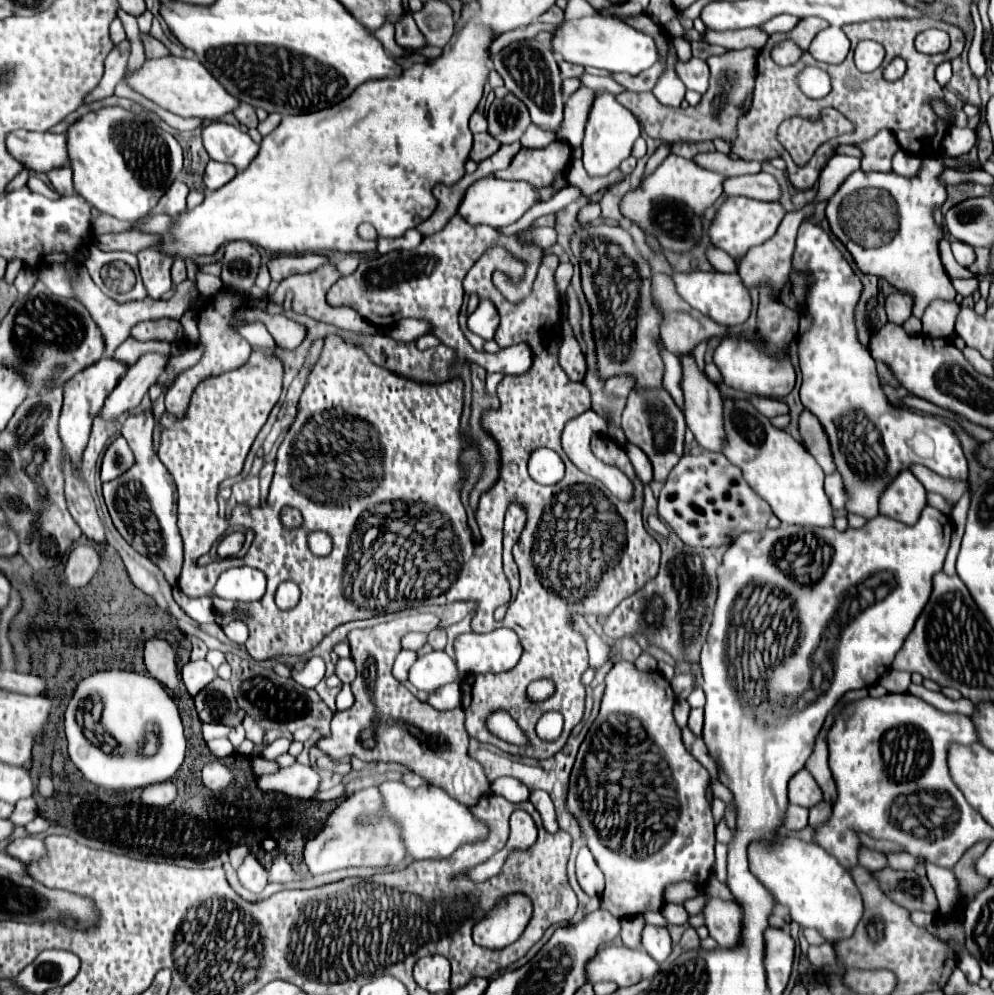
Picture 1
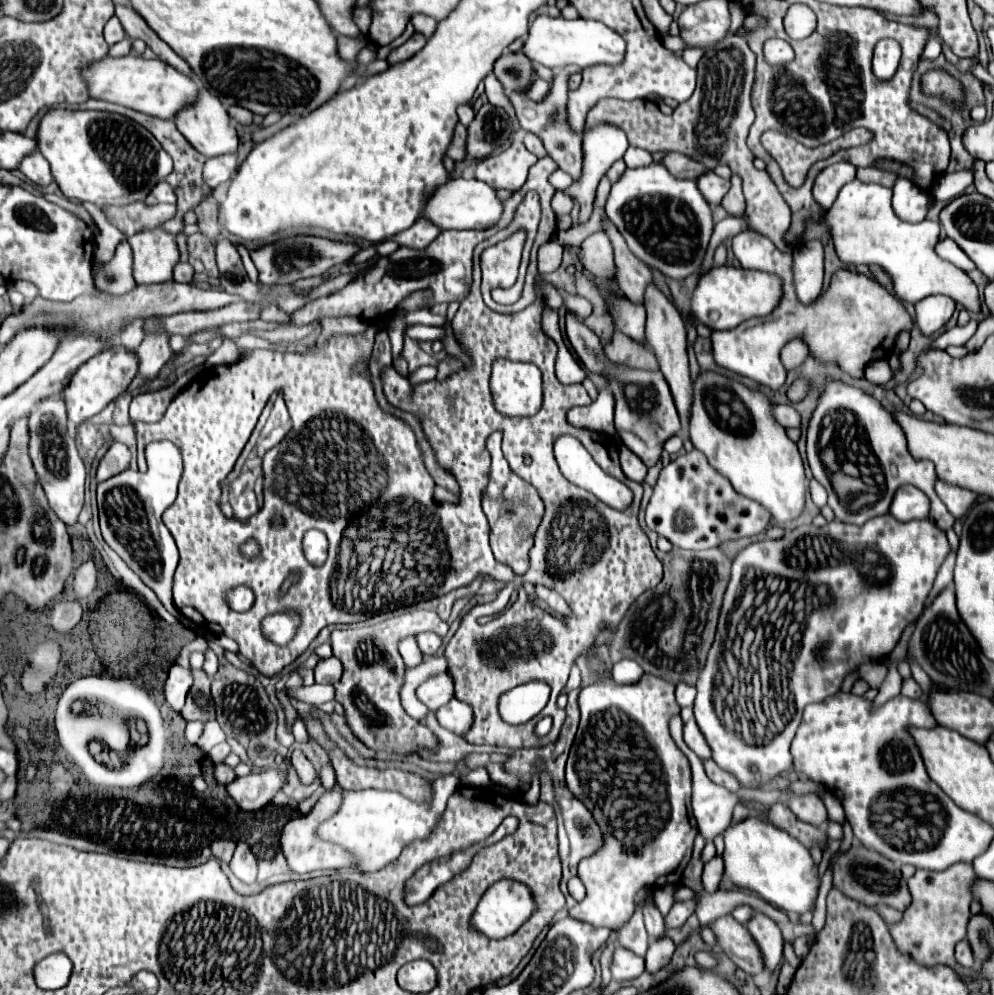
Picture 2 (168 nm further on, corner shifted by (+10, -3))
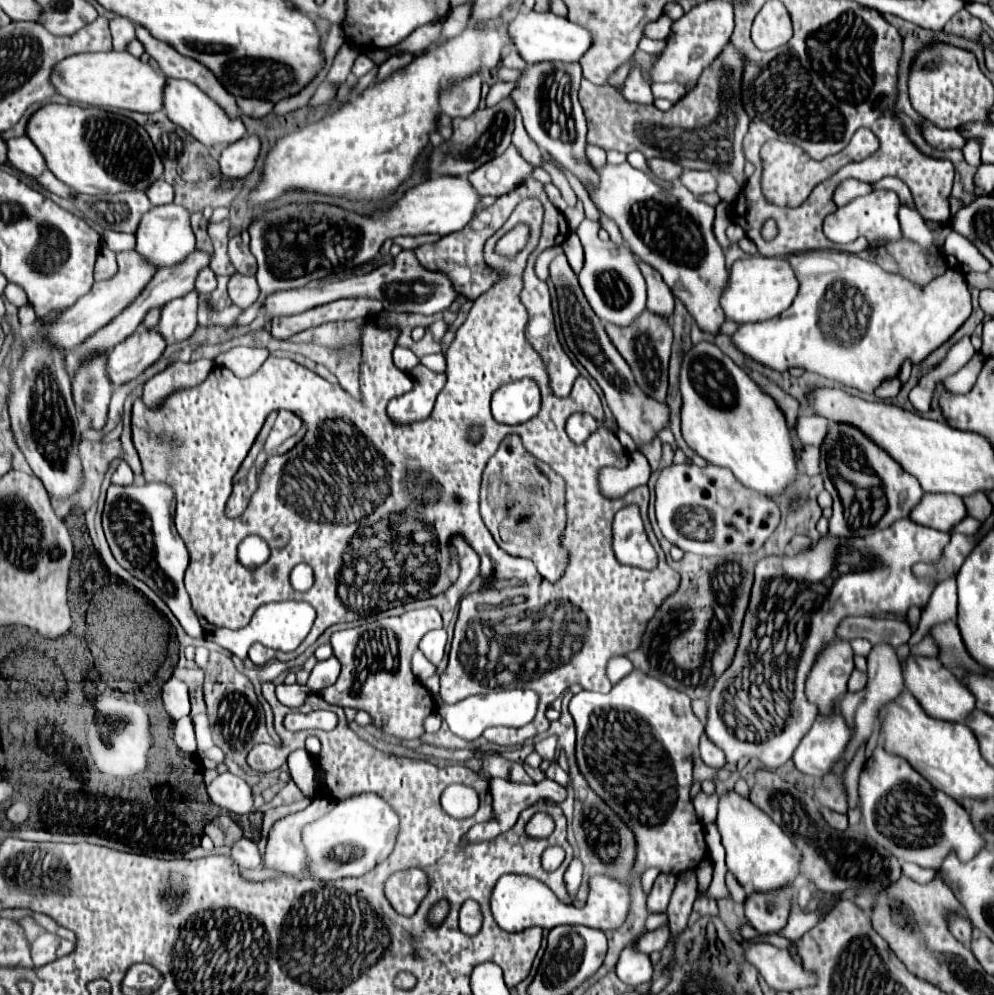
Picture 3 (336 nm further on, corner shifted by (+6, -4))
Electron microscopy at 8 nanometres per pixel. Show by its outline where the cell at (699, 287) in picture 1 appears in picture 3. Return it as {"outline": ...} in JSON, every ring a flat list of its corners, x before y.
{"outline":[[750,257,740,259,732,265,726,289,720,297,720,307,726,319,742,323,766,321,782,311,786,311,798,293,798,281,792,273,792,267,782,257]]}

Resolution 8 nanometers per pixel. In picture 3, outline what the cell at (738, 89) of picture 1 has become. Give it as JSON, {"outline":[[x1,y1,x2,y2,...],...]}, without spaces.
{"outline":[[728,43,724,51,714,59,714,63,702,71,698,85,666,113,654,105,626,101,610,85,598,87,582,79,578,95,588,119,588,143,604,151,640,151,646,155,646,159,662,157,676,161,686,169,730,173,738,185,744,187,746,157,742,151,742,141,750,125,750,117,742,103,744,63,744,53]]}

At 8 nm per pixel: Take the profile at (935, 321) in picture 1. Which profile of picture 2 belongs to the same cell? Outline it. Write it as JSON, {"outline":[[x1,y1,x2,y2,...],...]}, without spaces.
{"outline":[[744,230,740,234,736,234,732,238,732,252,736,256,736,260,744,266,744,268,756,268,756,270,764,270,764,272,776,272,782,282,784,282,784,296,780,302,780,308,776,308,772,314,764,316,764,318,750,318,746,322,742,322,740,326,732,328,732,330,714,330,712,332,712,352,714,352,714,360,718,366,724,366,732,372,738,372,742,376,748,376,764,386,770,388,780,388,786,380,786,370,780,362,780,350,784,344,788,344,794,338,800,338,808,348,810,354,822,362,822,364,834,364,838,366,842,372,846,372,852,378,864,378,864,368,872,362,872,360,886,360,894,348,894,342,898,338,900,332,910,332,912,326,916,324,918,330,924,336,932,336,934,332,938,332,940,328,946,326,946,322,952,318,954,310,956,310,956,302,950,296,926,296,924,300,920,300,916,304,916,316,912,320,912,316,908,314,908,310,904,308,904,304,890,294,886,288,882,288,874,278,868,278,856,270,850,268,840,268,832,274,830,286,826,292,822,292,814,302,810,304,802,304,794,292,794,276,792,276,792,252,780,252,766,236,760,236,758,232,752,230]]}

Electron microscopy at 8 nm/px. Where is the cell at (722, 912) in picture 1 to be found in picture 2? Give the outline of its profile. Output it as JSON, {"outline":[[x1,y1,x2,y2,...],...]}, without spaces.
{"outline":[[722,916,714,920,712,930,718,936,718,944,726,952,726,956,744,972,760,974,764,972,764,958,760,956,760,948,752,940,746,926,736,922,732,916]]}

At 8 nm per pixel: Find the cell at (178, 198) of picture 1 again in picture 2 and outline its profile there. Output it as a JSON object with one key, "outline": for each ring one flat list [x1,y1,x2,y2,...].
{"outline":[[160,182,156,184,156,188,152,188,152,192,146,196,148,204,160,204,160,202,168,202,174,204,176,202,176,194,172,190,172,186,168,182]]}

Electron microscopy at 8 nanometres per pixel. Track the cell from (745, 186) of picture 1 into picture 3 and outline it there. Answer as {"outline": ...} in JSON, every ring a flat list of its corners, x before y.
{"outline":[[686,169,682,173,680,181,682,181,682,185,688,185,688,189,692,189,692,193,696,193,696,195,714,193,718,189,716,177,708,171,690,171,690,169]]}

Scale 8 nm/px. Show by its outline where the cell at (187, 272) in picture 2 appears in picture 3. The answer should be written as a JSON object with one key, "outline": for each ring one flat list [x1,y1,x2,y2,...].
{"outline":[[208,267,200,269,200,273,198,273,198,277,196,277,196,291,200,291,200,293,210,293,214,287,216,287,216,275,214,275]]}

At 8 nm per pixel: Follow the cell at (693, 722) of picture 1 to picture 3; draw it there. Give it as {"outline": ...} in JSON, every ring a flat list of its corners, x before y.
{"outline":[[706,735,700,737,700,757,706,765,714,767,714,769,720,769,726,765,726,759,724,759,724,751,718,749]]}

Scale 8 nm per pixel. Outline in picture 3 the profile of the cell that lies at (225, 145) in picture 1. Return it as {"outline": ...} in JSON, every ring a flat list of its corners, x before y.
{"outline":[[168,79,168,89,164,89,164,113,168,119,182,129,186,129,194,139,198,139,208,149,220,149,224,145,232,145,246,135,246,127,240,117,230,117,214,99,210,99,202,89,192,85,190,81]]}

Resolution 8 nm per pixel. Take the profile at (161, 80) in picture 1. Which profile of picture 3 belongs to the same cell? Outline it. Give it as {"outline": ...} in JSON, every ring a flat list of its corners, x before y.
{"outline":[[108,51,108,53,80,53,70,55,56,65,52,71,52,83,56,91,70,101,88,103,94,107,120,107,138,113,156,113,164,109,164,73,132,57,128,51]]}

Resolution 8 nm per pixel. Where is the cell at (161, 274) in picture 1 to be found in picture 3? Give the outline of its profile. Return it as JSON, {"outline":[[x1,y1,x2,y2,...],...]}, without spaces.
{"outline":[[174,203,152,207,138,225,136,251,144,257,146,263,150,263,156,269,182,263,190,253,194,253,194,233,190,229,190,213]]}

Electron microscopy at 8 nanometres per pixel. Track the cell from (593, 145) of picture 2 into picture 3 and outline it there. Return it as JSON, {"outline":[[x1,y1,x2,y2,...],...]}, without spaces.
{"outline":[[584,219,576,229,584,247,584,269,580,271,578,281,590,307,602,321,628,327,646,309,646,283,636,261,632,261,632,253,628,253,628,249,616,249,612,241,600,241,598,229,600,225,592,219]]}

